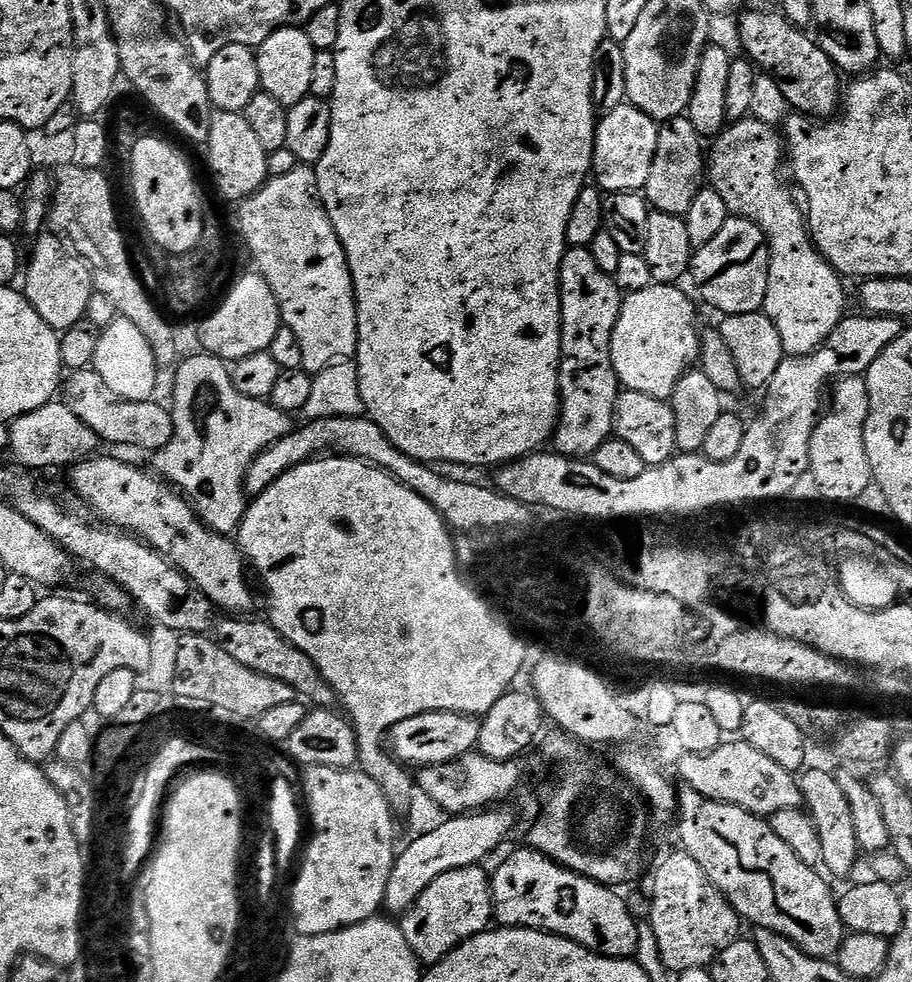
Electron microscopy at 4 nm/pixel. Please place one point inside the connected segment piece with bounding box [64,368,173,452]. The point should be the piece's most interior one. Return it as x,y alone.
143,423

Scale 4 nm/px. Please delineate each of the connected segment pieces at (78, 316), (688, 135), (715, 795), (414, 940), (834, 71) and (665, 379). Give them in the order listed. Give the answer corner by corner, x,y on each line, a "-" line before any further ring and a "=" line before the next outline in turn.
44,234
32,248
32,257
27,257
22,295
34,310
55,332
66,333
76,323
85,319
94,291
92,268
85,264
65,241
55,234
=
687,115
676,116
672,120
665,120
660,124
658,134
658,150
654,154
654,166
650,166
650,178
646,182
643,195
649,205
657,212
684,216
690,210
694,198
698,198
701,188
706,184
706,148
703,148
702,138
698,130
688,121
=
721,742
709,752
684,752
681,757
680,776
684,779
683,783
711,800
733,804
765,818
771,818
778,810
803,805
804,796
797,777
749,744
=
473,866
471,868
458,868
438,874
426,890
412,903
411,908
403,913
399,921
400,928
406,934
406,942
410,942
410,950
414,950
416,959
421,965
431,966
437,964
446,954
450,954
462,942
474,938
480,932
487,932
494,920
494,909
492,906
492,882
489,873
483,872
483,867
=
748,10
739,17
740,20
740,44
745,48
747,59
756,65
761,73
769,72
776,79
776,88
784,95
786,103
797,113
813,118
832,118
837,115
842,104
842,84
840,88
841,73
835,62
827,56
819,44
803,28
795,28
788,21
783,12
773,10
=
652,283
646,290
638,290
637,292
627,293
623,297
620,306
620,317
614,326
614,334
612,335
612,361
614,362
614,370
616,376
620,379
621,385
627,391
637,392
638,394
650,394
650,398
658,398
659,400
668,400
672,395
672,391
678,386
680,379
689,372
689,370
700,359
700,341
702,339
701,329
696,329
696,308
692,305
693,297
683,292
683,287
675,284
654,284

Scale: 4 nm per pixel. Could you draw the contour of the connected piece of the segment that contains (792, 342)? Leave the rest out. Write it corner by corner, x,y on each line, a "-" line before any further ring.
716,176
716,183
711,187
715,188
718,194
722,194
732,216
743,216
745,220
754,222
768,239
770,274
762,311
770,318
770,322
774,322
778,338
782,338
785,353
788,356
805,356
824,345
824,340
844,319
845,281
839,272
833,270
827,258
821,256
817,250
808,230
805,209
801,205
800,208
796,205
796,200
792,197
793,189
788,189
784,183
782,176

